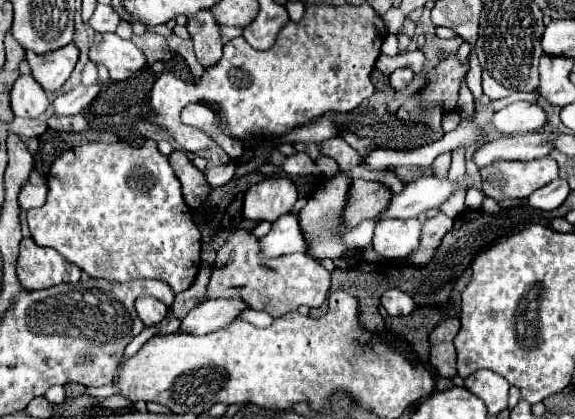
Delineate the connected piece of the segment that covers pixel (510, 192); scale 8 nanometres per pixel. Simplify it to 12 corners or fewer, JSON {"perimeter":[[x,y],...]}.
{"perimeter":[[551,157],[481,167],[487,197],[527,199],[559,177]]}

